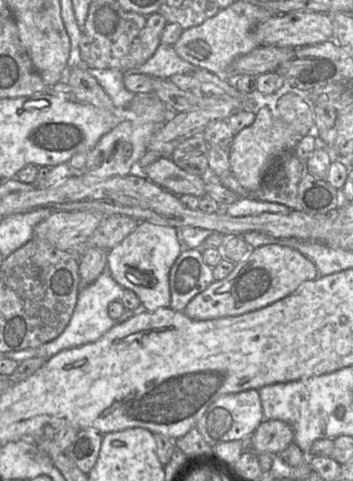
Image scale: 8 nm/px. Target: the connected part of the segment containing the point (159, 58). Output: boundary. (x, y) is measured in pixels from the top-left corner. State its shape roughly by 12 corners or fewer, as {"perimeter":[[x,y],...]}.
{"perimeter":[[160,44],[142,65],[131,69],[168,79],[199,67],[181,59],[171,45]]}

